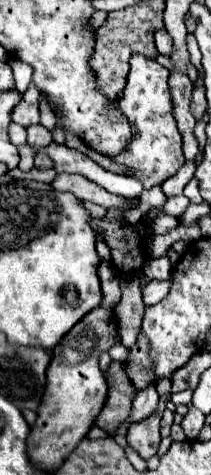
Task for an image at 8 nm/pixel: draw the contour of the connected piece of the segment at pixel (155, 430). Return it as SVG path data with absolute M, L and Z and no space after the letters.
M162 395L156 413L152 413L148 419L144 419L140 423L132 423L128 427L128 433L126 433L128 445L134 447L140 453L140 457L144 457L144 459L150 459L152 455L158 453L158 445L162 441L160 419L162 419L162 411L166 409L168 401L170 401L170 395Z

